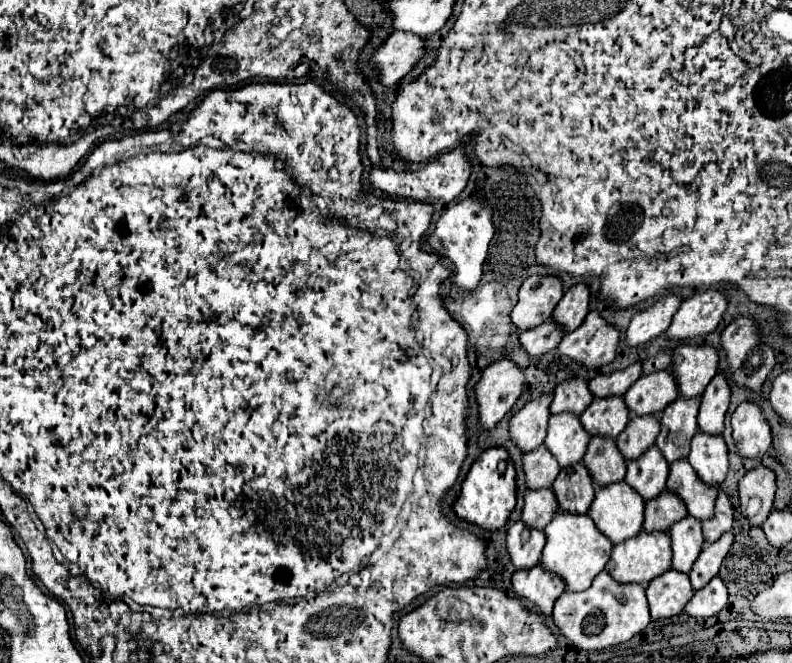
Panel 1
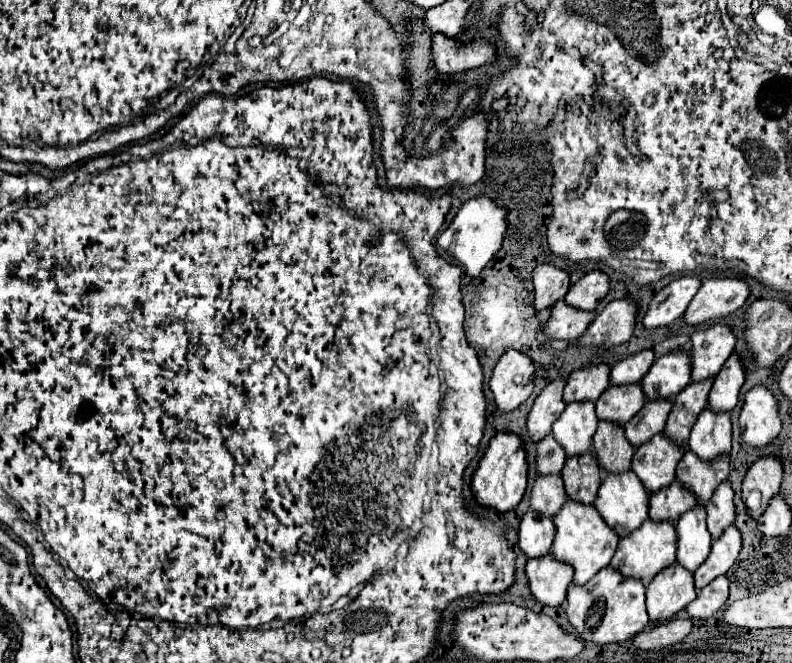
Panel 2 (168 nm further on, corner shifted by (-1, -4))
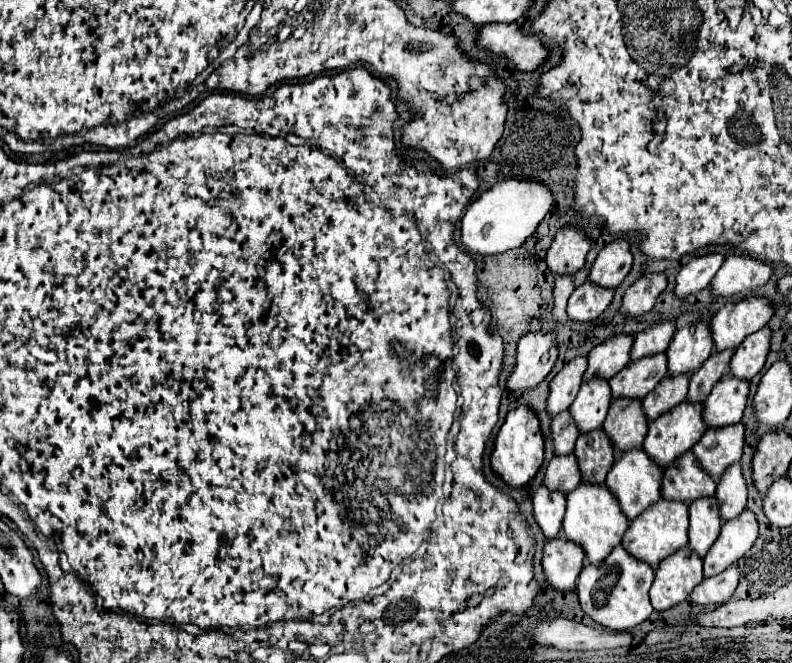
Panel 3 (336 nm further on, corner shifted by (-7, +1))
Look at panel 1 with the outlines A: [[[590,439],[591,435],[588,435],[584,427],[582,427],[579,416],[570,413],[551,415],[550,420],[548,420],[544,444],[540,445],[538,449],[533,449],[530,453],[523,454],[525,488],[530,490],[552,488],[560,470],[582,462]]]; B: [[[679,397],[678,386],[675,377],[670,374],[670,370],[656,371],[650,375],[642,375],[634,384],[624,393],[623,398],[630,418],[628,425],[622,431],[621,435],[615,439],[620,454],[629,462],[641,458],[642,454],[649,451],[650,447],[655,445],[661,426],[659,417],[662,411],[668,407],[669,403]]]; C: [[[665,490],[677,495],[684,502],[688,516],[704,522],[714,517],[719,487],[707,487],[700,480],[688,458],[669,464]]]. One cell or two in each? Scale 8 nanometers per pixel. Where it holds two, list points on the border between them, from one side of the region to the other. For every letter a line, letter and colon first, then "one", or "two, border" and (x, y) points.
A: two, border (543, 444), (553, 457), (561, 469)
B: two, border (630, 415), (644, 416), (652, 414), (658, 417)
C: one

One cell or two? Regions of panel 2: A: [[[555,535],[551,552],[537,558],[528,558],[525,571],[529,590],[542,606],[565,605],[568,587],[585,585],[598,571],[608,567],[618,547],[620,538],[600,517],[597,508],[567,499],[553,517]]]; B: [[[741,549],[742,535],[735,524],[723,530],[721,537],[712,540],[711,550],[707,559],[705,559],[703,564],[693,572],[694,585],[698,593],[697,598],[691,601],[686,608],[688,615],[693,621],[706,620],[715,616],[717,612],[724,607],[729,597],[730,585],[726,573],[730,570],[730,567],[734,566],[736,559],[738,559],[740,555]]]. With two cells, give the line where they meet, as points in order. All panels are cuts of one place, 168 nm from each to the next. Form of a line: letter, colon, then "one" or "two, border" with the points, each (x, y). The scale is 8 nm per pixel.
A: two, border (551, 552), (558, 561), (566, 562), (571, 567), (573, 574), (572, 583)
B: two, border (725, 575), (713, 578), (698, 590)

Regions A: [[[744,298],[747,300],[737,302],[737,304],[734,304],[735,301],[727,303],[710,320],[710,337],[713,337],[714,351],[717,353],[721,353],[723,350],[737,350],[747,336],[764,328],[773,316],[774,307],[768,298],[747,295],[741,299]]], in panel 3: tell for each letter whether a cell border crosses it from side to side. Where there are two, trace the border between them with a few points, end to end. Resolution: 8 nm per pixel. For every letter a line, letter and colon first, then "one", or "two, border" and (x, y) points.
A: one

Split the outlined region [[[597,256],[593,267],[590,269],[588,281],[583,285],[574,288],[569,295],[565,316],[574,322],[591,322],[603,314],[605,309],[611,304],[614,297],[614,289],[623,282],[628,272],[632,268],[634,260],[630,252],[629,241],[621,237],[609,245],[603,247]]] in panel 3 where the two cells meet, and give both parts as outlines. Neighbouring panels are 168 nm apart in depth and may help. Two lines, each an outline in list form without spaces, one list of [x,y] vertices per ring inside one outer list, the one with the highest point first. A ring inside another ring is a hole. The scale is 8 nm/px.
[[[621,237],[603,247],[598,254],[590,269],[588,281],[602,289],[617,289],[634,263],[628,239]]]
[[[587,281],[569,295],[565,316],[574,322],[591,322],[603,314],[613,297],[614,290],[602,289]]]

